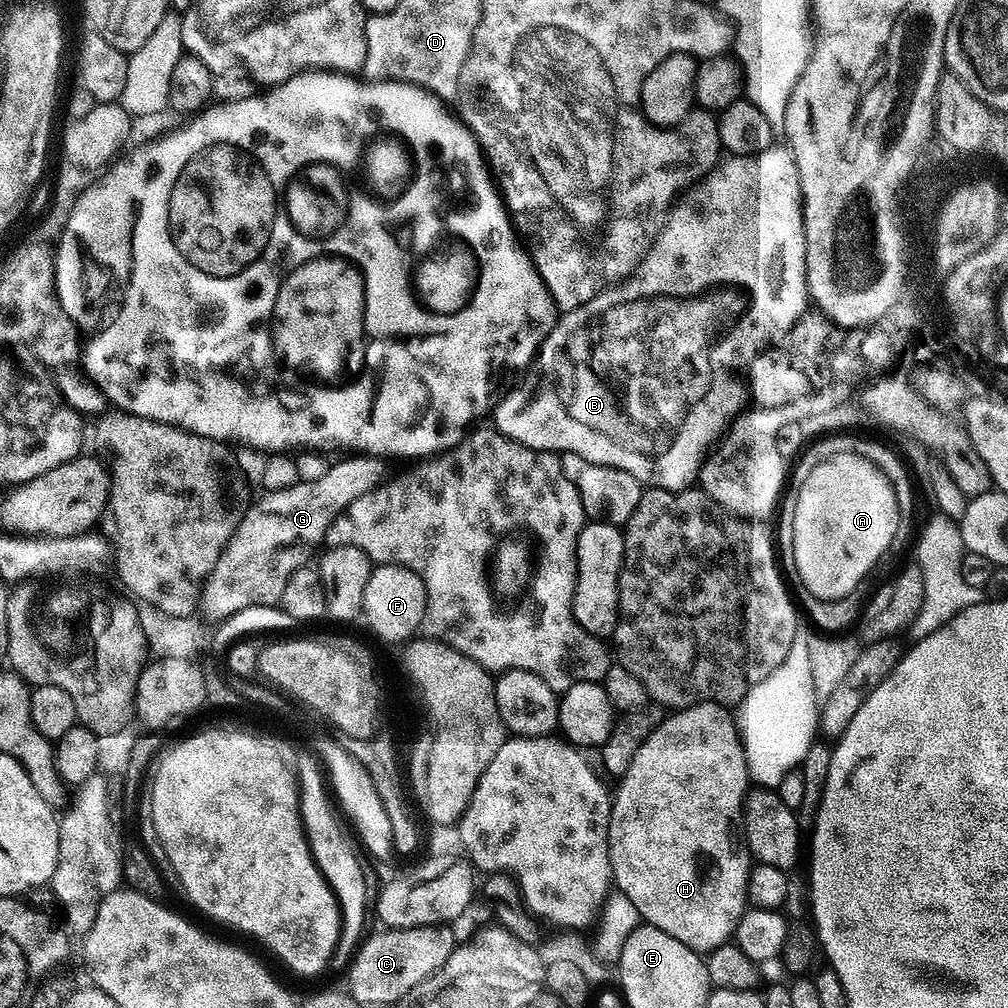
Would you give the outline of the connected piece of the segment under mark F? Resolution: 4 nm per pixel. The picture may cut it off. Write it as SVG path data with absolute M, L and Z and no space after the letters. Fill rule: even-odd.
M380 562L373 567L370 580L366 582L363 619L368 619L372 632L384 640L396 644L399 640L408 642L421 631L426 610L426 590L422 578L401 564Z

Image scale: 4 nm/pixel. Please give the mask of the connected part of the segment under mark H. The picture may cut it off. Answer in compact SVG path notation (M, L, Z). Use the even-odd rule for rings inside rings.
M720 702L706 704L691 704L689 708L681 708L665 715L658 727L648 735L646 742L638 746L638 754L634 754L634 762L626 770L624 776L619 777L614 795L611 797L612 813L609 818L609 860L612 863L612 879L619 895L630 898L638 910L641 921L653 924L658 930L666 930L670 938L678 938L695 952L707 954L729 943L735 937L736 925L744 917L748 902L748 873L750 871L750 853L742 843L742 813L744 798L750 788L748 763L744 757L744 746L740 743L740 733L737 725L728 717L729 709Z

